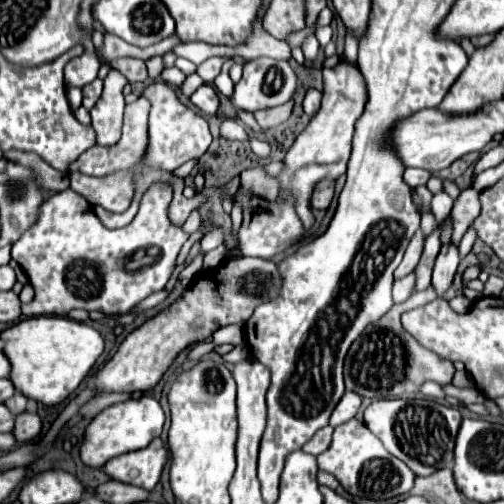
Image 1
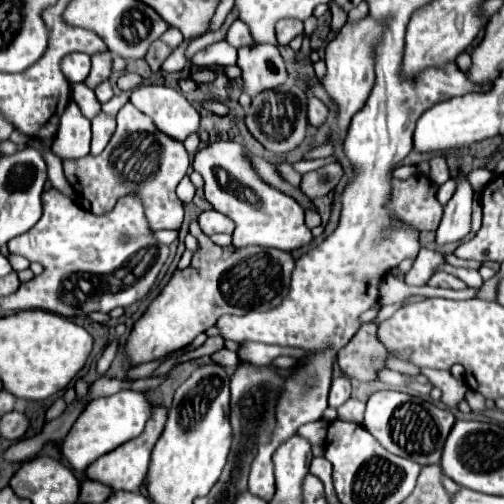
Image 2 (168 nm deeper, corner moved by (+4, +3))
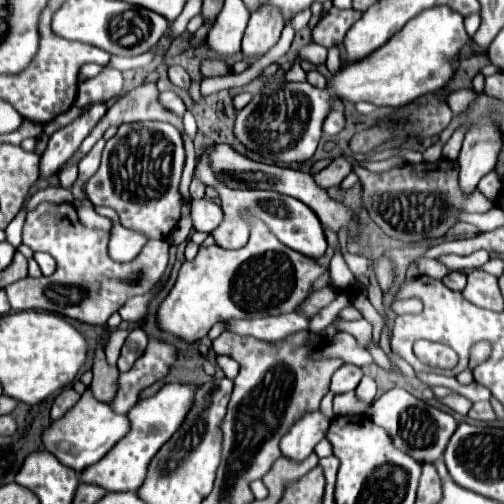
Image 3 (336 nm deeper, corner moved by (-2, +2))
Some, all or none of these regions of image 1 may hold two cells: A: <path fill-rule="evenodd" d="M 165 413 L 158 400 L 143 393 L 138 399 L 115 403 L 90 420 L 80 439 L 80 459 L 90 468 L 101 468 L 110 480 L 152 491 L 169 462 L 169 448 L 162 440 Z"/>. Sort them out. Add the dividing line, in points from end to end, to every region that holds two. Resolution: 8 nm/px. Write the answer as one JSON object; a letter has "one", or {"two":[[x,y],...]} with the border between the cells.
{"A":{"two":[[159,438],[155,437],[142,448],[129,450],[110,458],[101,468]]}}

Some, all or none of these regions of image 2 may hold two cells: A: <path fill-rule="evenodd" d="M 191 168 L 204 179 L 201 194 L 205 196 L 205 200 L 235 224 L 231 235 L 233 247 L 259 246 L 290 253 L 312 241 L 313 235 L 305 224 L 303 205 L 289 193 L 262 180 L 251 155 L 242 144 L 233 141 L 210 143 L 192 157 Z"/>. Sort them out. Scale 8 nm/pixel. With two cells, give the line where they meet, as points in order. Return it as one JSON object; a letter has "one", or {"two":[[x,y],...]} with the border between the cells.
{"A":"one"}

